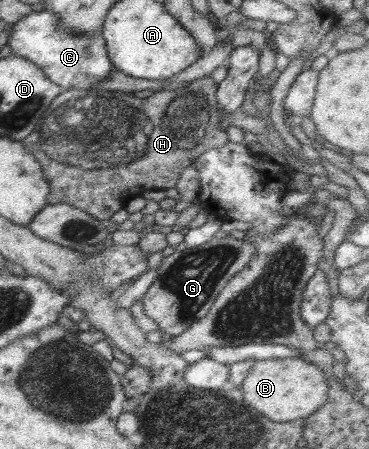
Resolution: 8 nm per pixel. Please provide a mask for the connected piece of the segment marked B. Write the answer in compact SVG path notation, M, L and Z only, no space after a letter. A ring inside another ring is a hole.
M301 358L255 360L251 372L245 376L239 389L245 396L245 402L259 415L266 416L273 422L291 422L305 419L327 402L329 385L325 378L324 369Z

